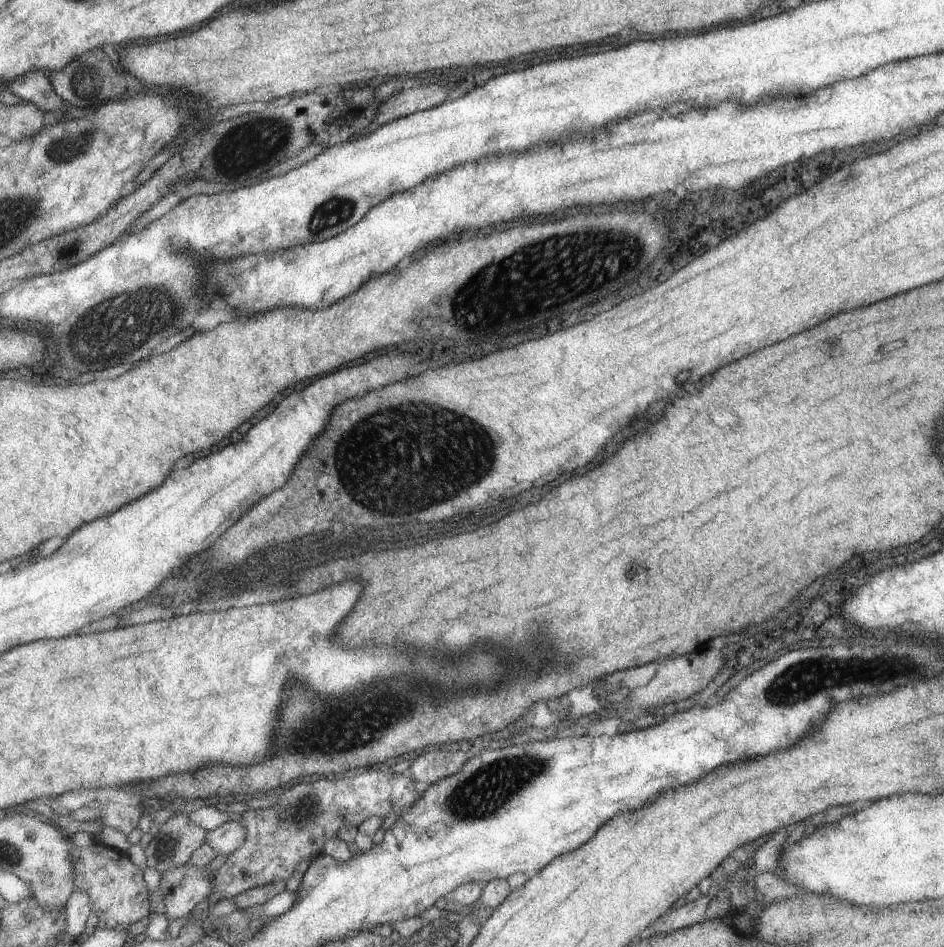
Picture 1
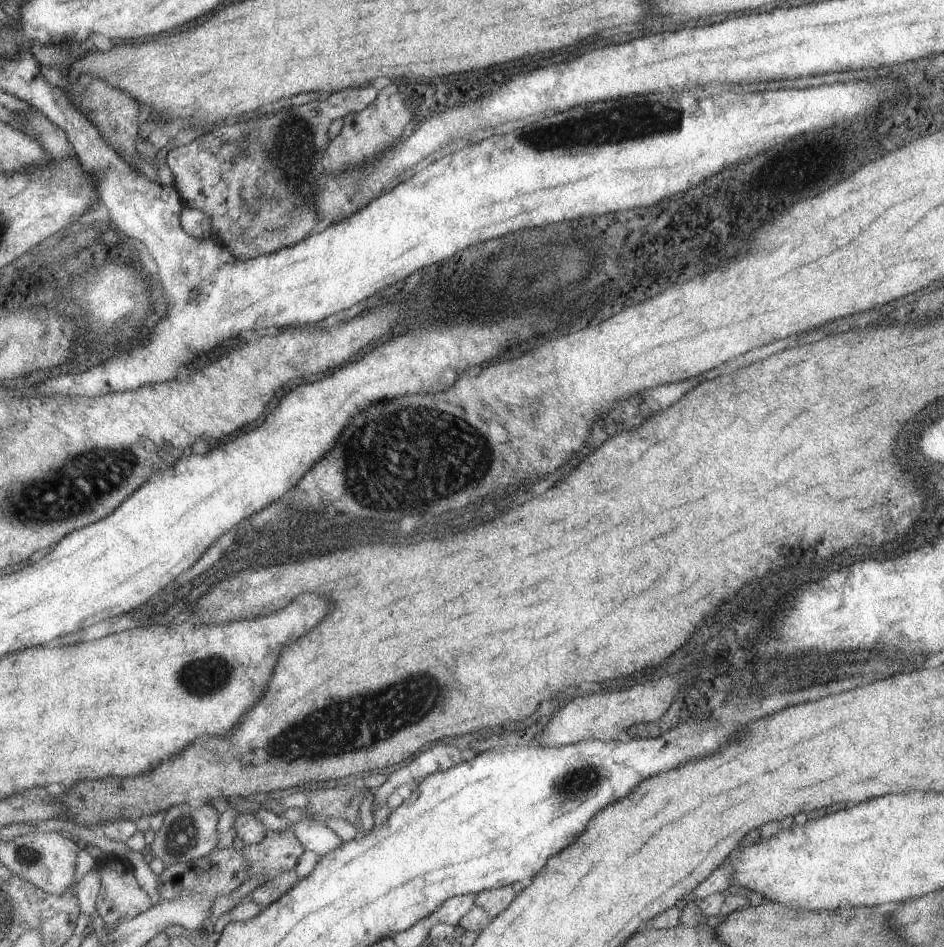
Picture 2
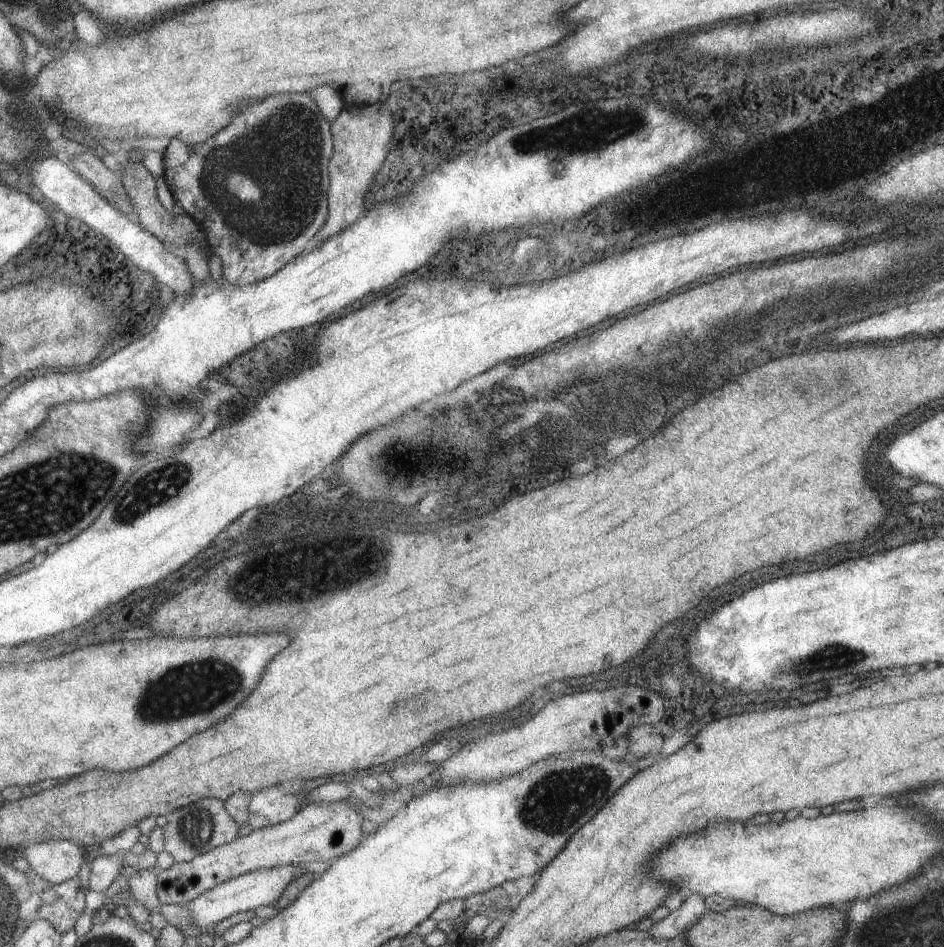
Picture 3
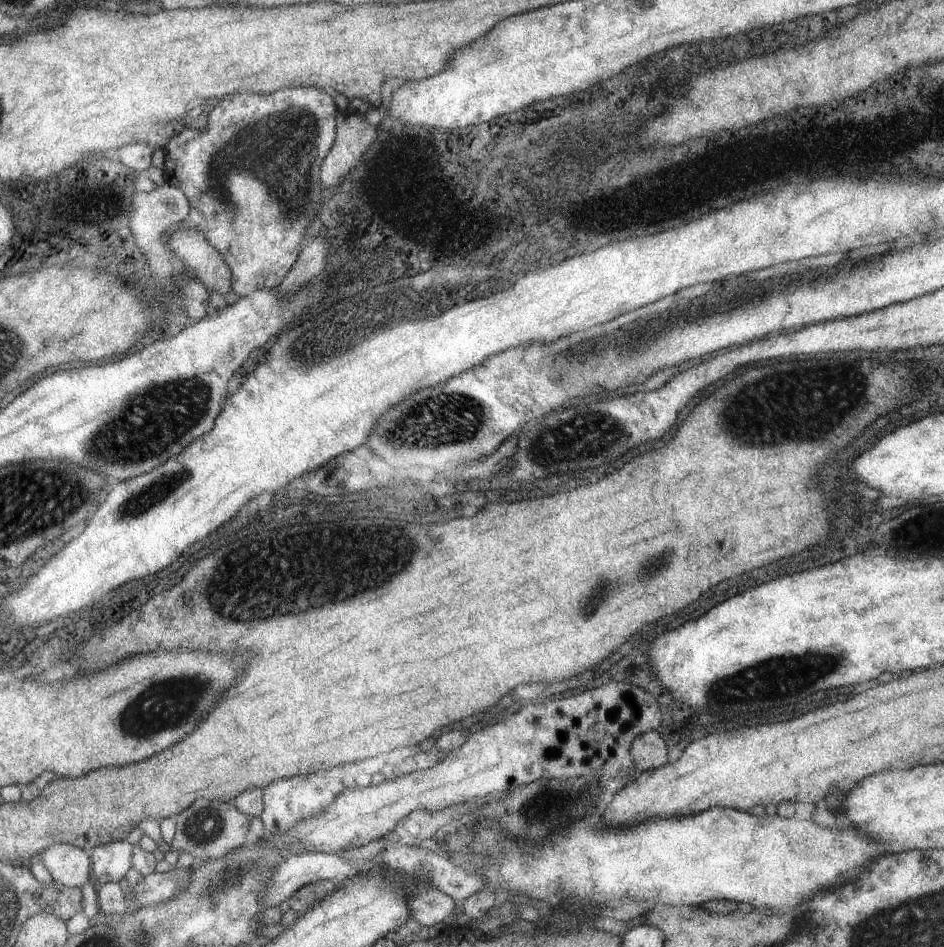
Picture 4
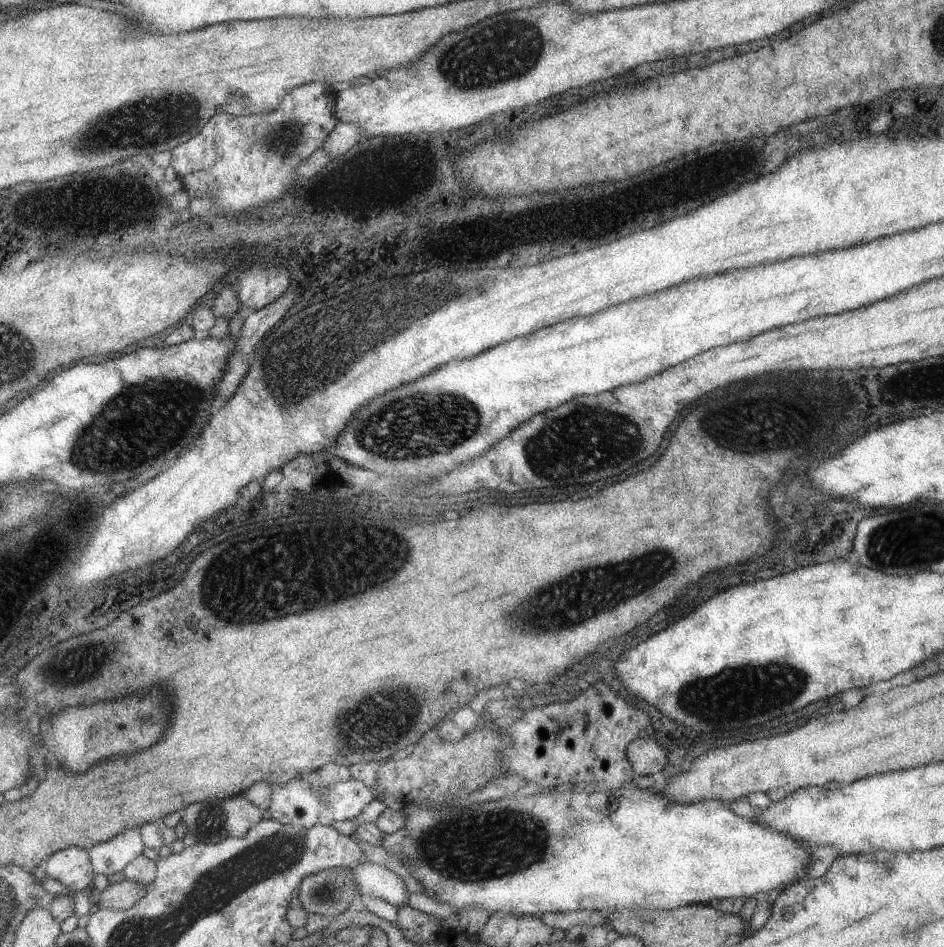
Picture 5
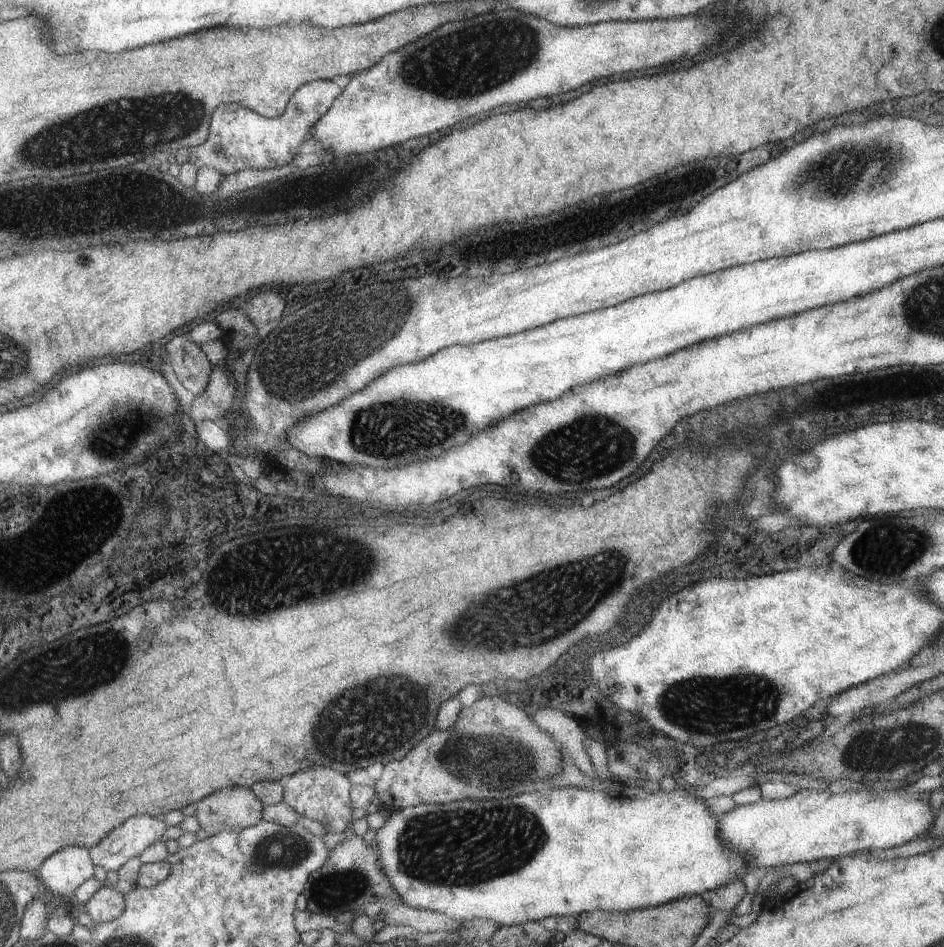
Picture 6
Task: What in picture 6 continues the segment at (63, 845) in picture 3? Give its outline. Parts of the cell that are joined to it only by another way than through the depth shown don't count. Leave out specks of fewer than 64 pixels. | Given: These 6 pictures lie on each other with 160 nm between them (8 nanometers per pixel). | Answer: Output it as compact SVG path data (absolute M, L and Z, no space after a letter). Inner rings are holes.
M71 846L51 854L36 876L46 890L72 900L75 889L93 874L93 865L88 849Z

